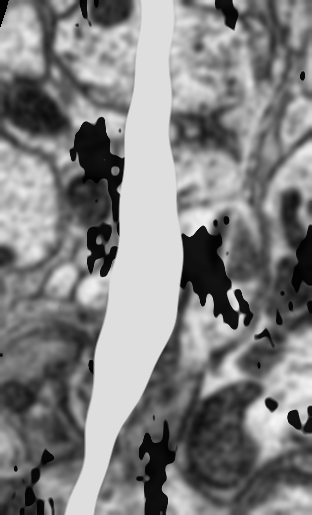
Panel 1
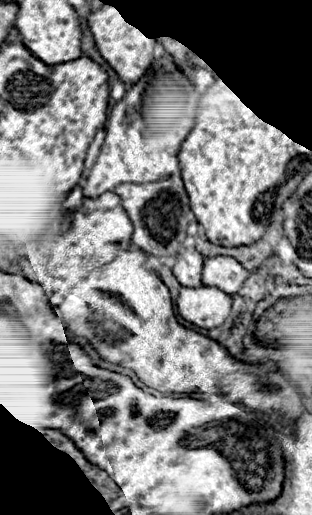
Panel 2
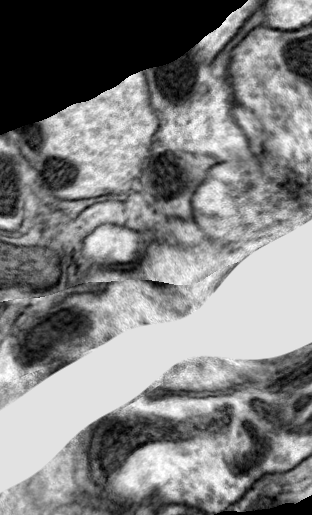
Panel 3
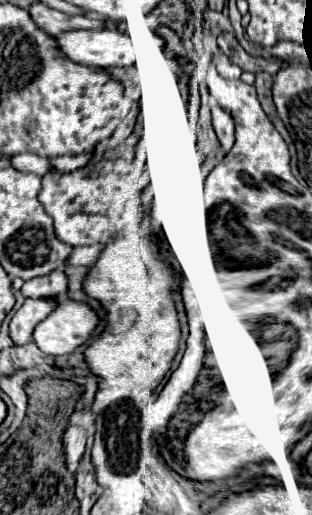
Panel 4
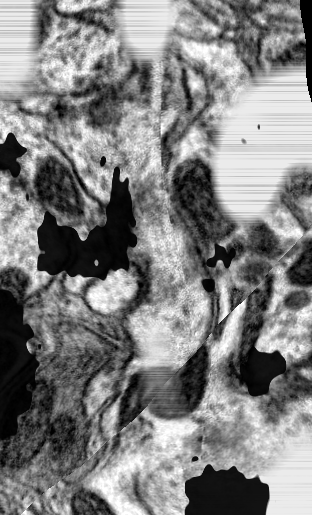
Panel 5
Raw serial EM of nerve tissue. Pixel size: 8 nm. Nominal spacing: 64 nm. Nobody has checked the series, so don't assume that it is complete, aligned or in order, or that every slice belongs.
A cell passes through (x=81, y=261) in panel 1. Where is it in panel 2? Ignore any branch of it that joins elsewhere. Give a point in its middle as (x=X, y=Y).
(x=187, y=269)

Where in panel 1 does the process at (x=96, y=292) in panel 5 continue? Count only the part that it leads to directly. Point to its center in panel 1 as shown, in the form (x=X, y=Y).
(x=96, y=291)

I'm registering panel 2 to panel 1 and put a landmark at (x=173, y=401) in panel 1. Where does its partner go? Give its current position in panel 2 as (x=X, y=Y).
(x=265, y=396)

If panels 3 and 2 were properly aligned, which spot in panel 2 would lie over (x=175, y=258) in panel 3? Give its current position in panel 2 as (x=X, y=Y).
(x=142, y=284)

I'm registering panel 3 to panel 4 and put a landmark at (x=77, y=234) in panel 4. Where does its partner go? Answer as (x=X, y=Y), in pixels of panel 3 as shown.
(x=210, y=214)

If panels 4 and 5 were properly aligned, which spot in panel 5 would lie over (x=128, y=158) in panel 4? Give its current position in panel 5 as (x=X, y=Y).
(x=141, y=101)

